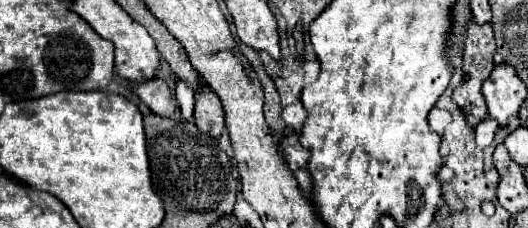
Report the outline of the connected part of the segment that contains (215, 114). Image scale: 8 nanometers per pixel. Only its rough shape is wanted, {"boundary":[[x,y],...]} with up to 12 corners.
{"boundary":[[210,86],[196,90],[196,126],[204,134],[224,132],[224,110]]}

